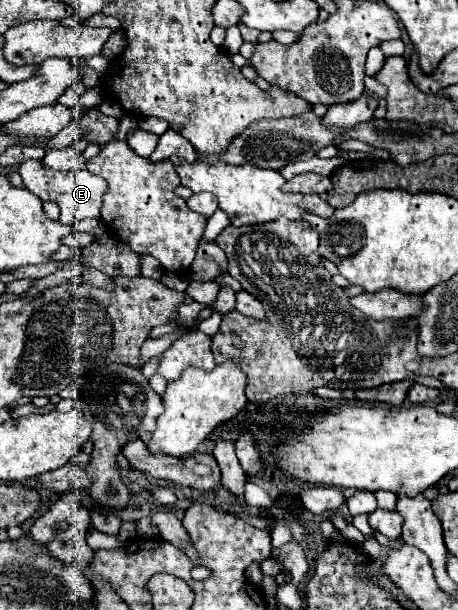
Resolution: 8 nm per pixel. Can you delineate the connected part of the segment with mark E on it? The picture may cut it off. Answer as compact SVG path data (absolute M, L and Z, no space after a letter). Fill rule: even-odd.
M26 160L20 166L20 176L24 180L24 186L40 196L42 200L52 200L60 208L60 218L58 222L72 226L78 220L84 218L98 218L100 216L100 206L102 206L102 196L106 192L106 180L90 174L88 170L76 170L76 172L58 172L52 168L46 168L42 160Z

